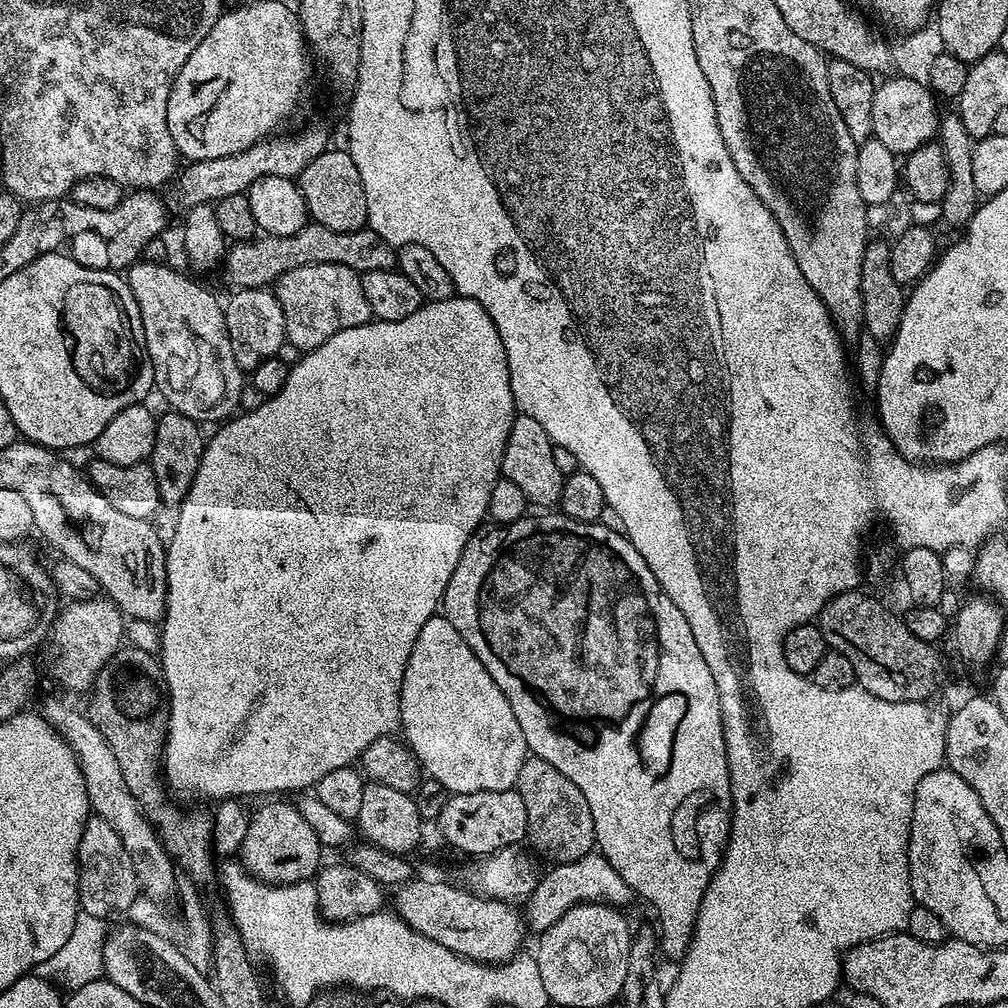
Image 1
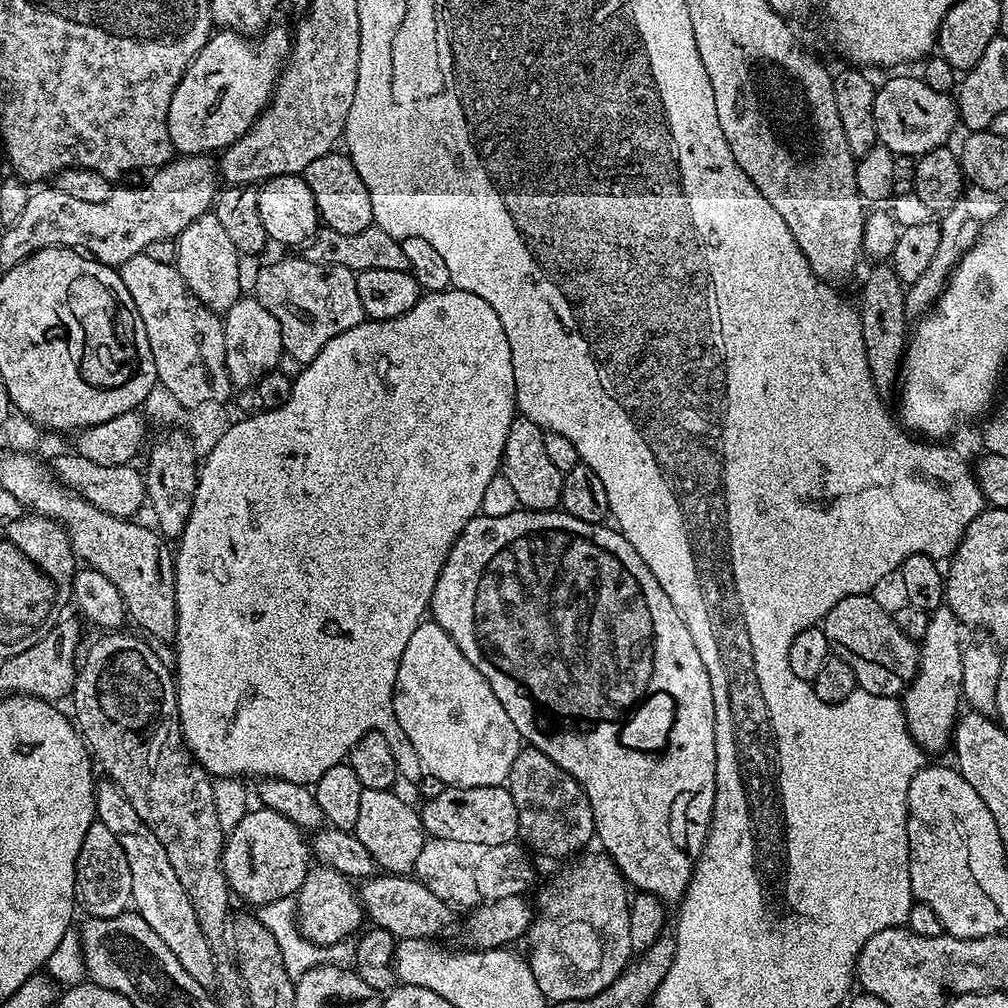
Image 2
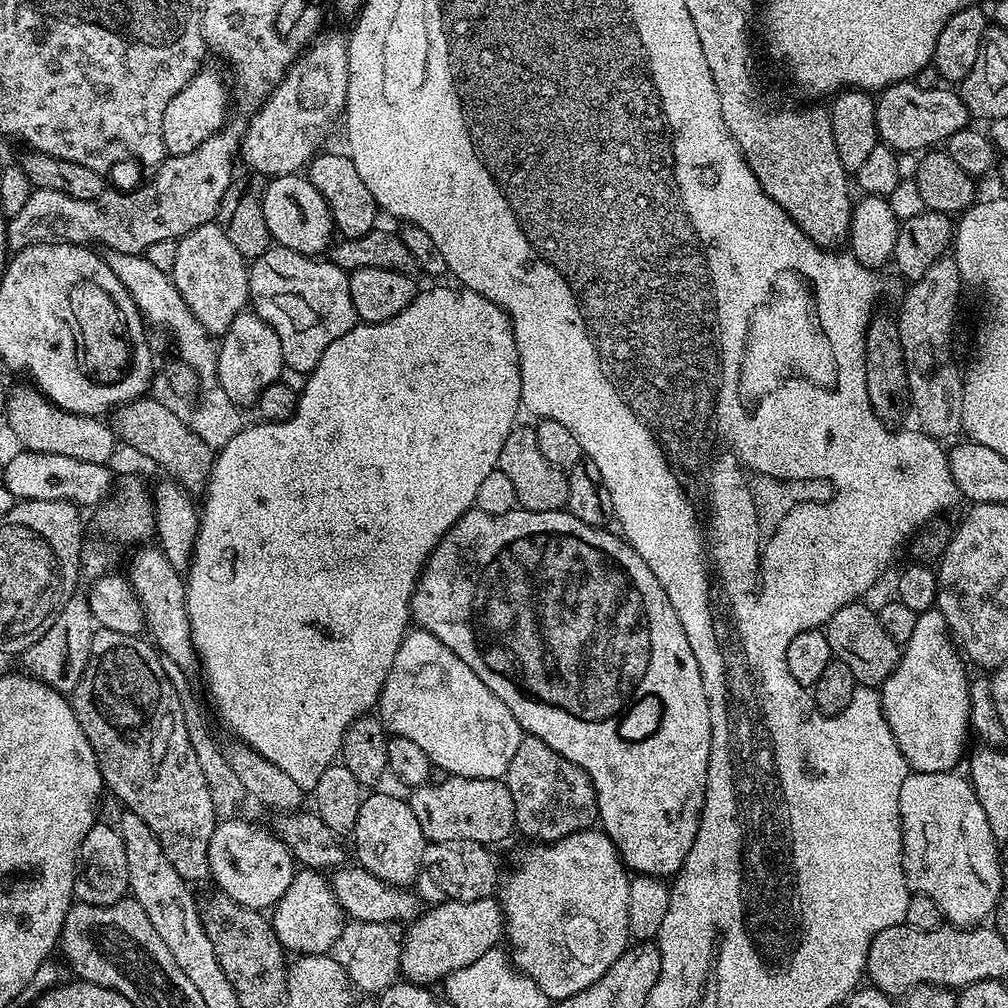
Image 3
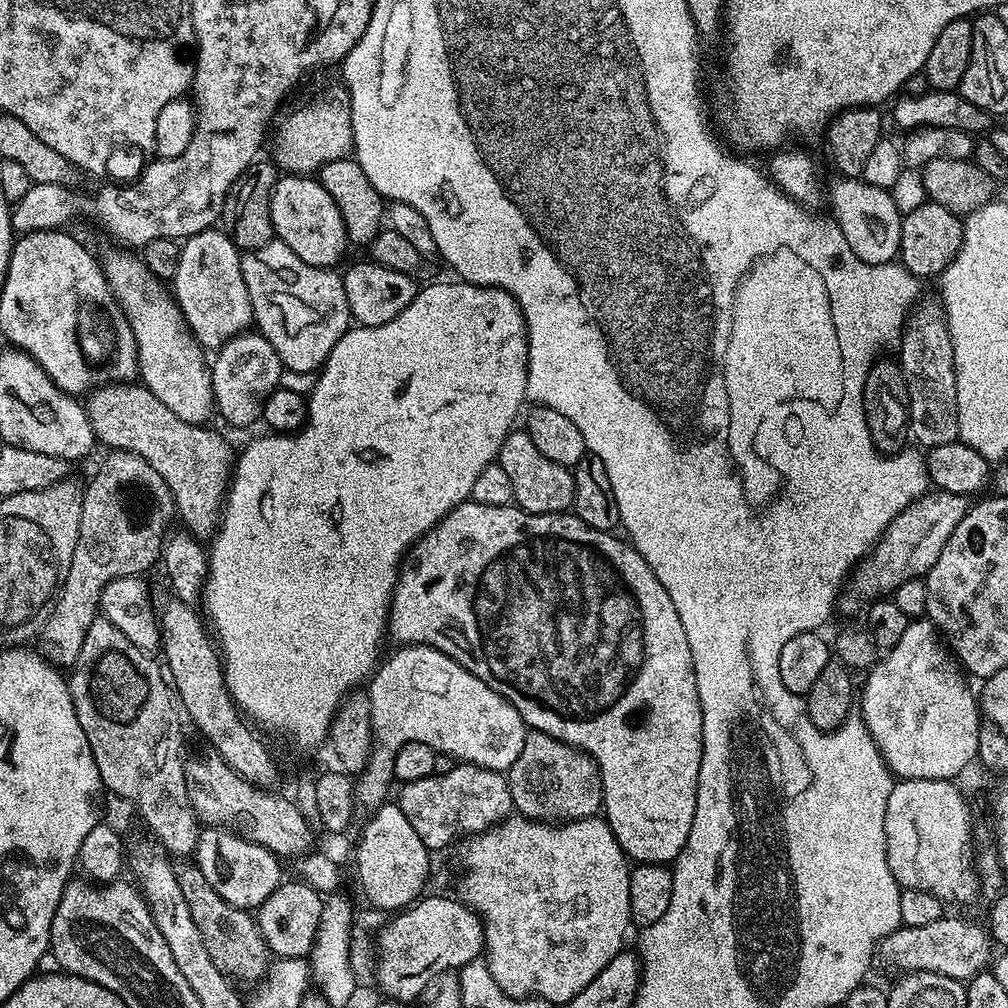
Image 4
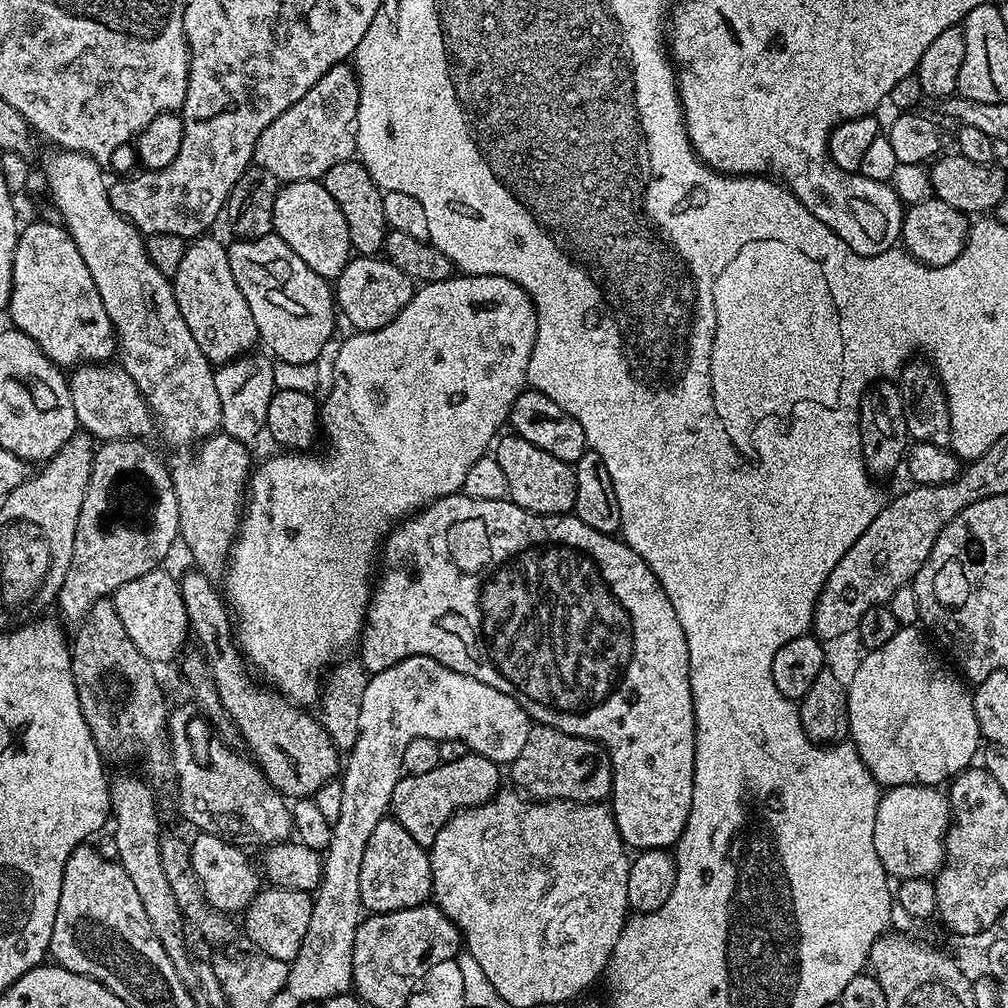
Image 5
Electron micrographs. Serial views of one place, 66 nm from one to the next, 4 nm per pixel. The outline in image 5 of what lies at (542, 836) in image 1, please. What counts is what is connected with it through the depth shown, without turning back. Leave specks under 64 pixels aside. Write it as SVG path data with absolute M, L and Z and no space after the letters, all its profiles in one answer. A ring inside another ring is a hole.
M533 723L530 734L526 734L526 746L522 746L522 754L512 761L510 771L513 782L521 784L516 786L538 800L599 804L612 794L612 763L608 749L602 747L599 740L562 734L545 724Z

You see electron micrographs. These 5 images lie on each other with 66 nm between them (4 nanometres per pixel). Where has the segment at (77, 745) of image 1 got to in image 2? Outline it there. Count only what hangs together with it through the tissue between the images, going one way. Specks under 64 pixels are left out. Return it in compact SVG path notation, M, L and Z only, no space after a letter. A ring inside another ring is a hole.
M104 778L96 785L96 819L104 823L118 838L122 850L126 850L126 862L130 862L130 878L132 879L132 904L141 918L170 946L174 958L182 962L182 968L198 982L198 986L209 990L217 987L216 965L218 956L212 953L213 941L202 934L202 926L198 926L198 918L194 914L194 906L190 906L190 898L186 890L182 890L182 882L178 882L178 874L174 874L174 866L170 866L170 858L166 858L166 850L162 850L162 842L154 838L154 830L138 818L134 806L126 802L126 794L118 790L111 780Z

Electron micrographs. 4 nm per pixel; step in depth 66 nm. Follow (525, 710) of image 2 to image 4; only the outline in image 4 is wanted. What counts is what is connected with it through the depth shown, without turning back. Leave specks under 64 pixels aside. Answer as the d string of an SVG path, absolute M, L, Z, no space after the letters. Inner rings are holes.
M469 498L450 510L446 518L439 520L421 540L412 545L400 575L396 577L396 588L392 591L387 635L391 639L393 636L397 640L395 643L400 646L429 644L432 648L442 650L442 654L466 666L470 674L482 678L486 686L509 700L514 710L522 714L525 725L531 731L550 734L550 738L566 742L571 748L593 756L596 765L600 767L604 791L602 815L605 820L611 818L612 812L616 812L616 760L620 760L620 752L628 752L624 744L628 744L628 740L640 740L640 748L648 744L648 844L624 844L624 840L616 841L618 846L622 846L629 861L668 866L676 861L682 846L686 846L686 838L690 838L690 822L694 822L694 806L698 802L698 770L702 766L702 706L694 678L690 642L686 642L686 630L682 630L682 618L678 618L678 610L674 610L674 602L670 602L666 586L658 582L654 570L650 570L642 554L638 554L631 543L621 540L612 532L586 526L586 522L582 522L574 514L536 514L525 512L523 508L512 504L486 506Z

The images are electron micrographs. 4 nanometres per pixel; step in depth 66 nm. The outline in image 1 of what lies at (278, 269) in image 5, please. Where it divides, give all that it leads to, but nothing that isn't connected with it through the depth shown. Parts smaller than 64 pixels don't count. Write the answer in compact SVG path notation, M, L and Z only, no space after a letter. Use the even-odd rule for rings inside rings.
M307 264L279 276L274 291L282 306L287 343L300 348L301 353L313 352L338 330L350 330L350 326L362 326L373 319L360 277L361 273L350 270L350 266L337 264Z

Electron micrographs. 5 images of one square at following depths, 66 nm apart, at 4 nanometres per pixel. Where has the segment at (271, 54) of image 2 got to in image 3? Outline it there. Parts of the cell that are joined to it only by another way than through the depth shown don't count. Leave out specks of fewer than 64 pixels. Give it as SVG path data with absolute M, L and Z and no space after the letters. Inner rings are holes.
M209 66L201 67L194 78L174 98L170 98L170 106L166 106L166 114L162 114L162 142L168 156L190 154L206 138L210 138L224 127L230 108L230 88L224 80Z

